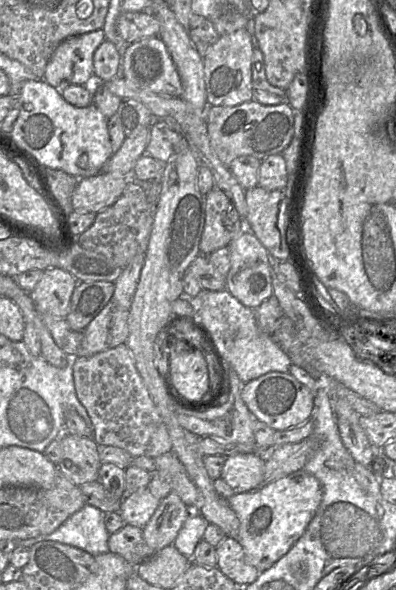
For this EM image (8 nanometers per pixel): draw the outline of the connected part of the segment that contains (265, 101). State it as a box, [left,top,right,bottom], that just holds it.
[252,48,288,105]

